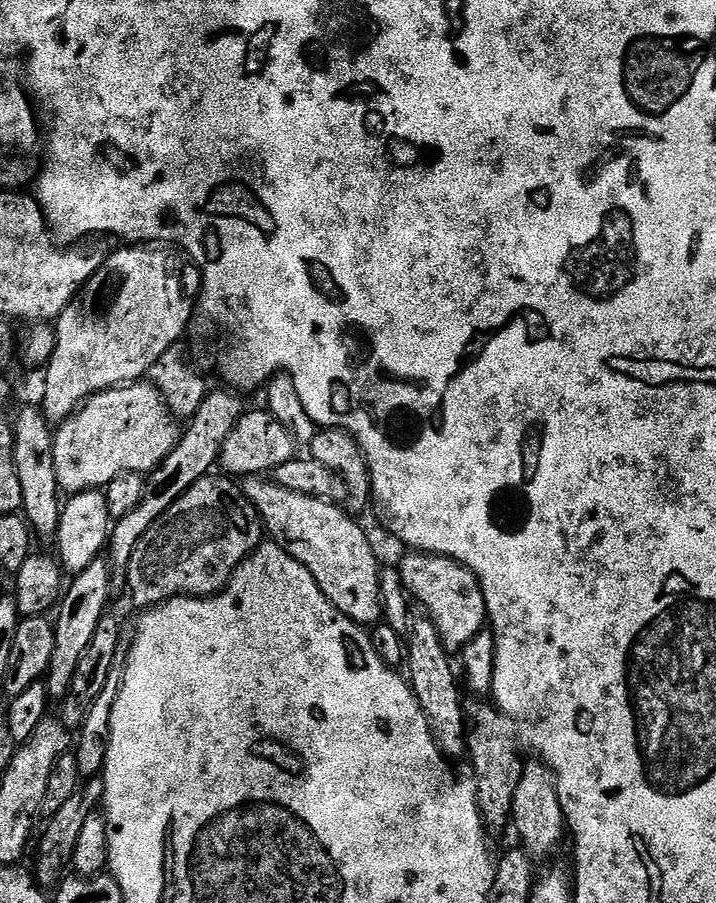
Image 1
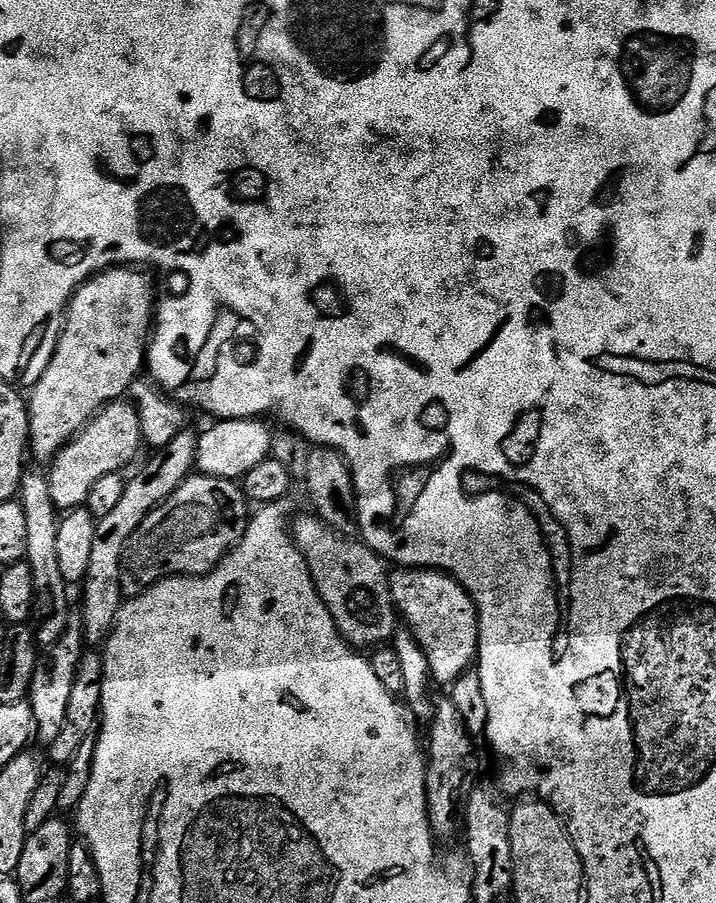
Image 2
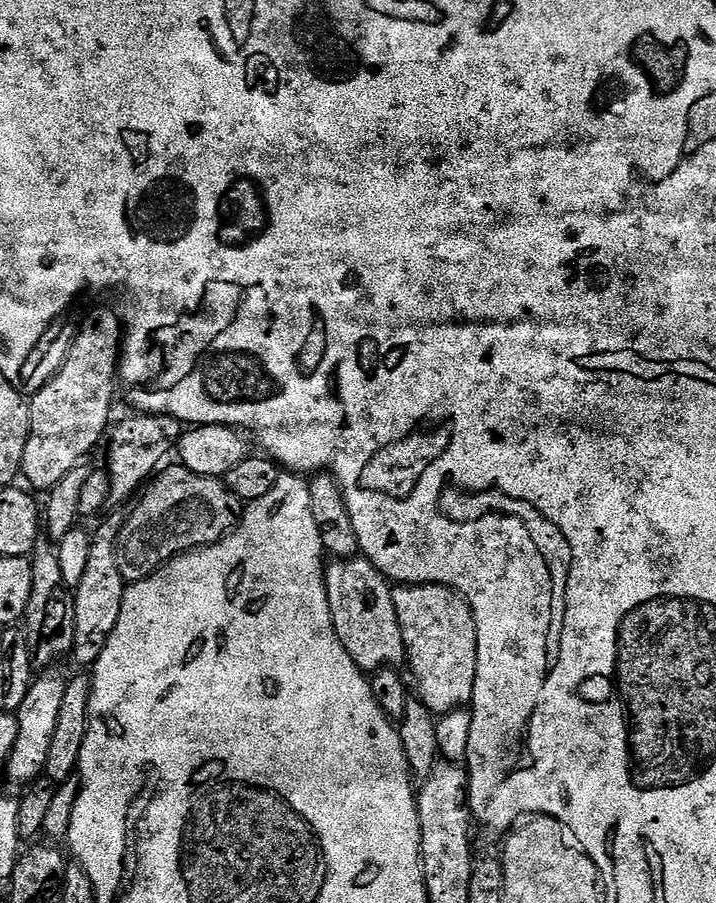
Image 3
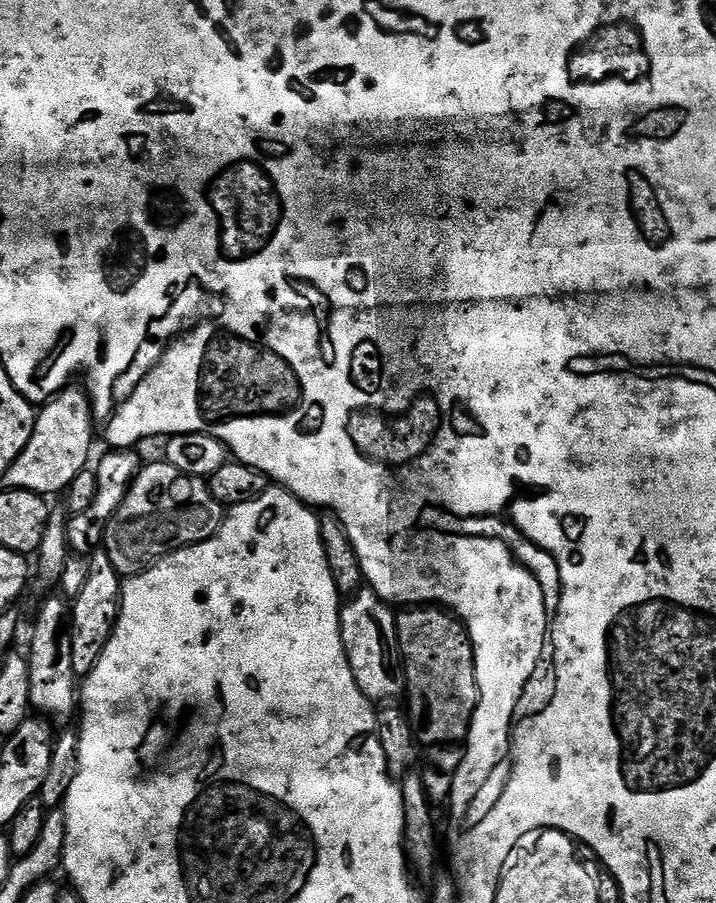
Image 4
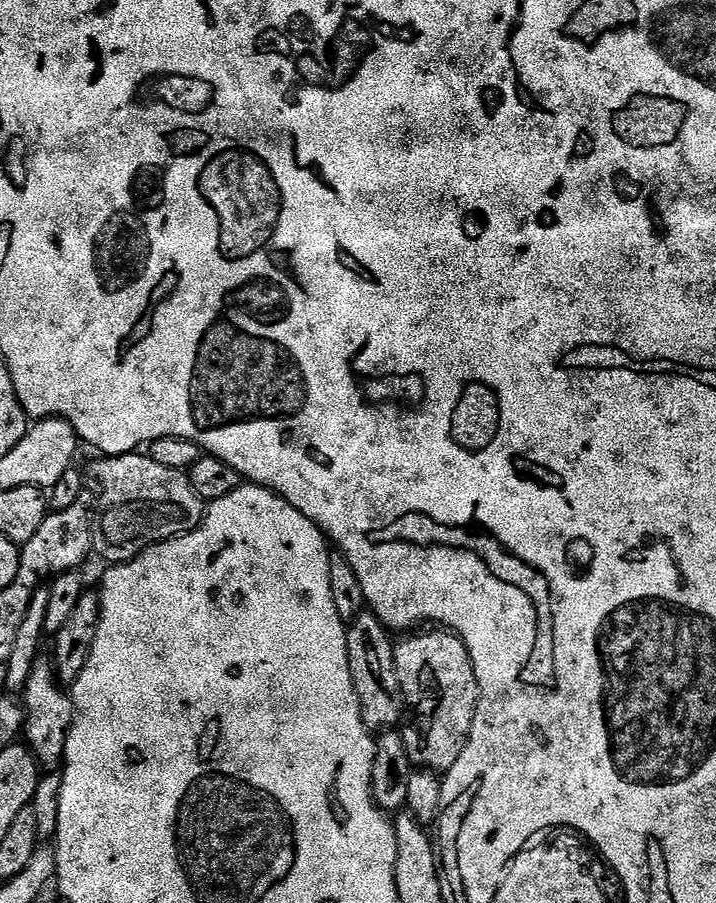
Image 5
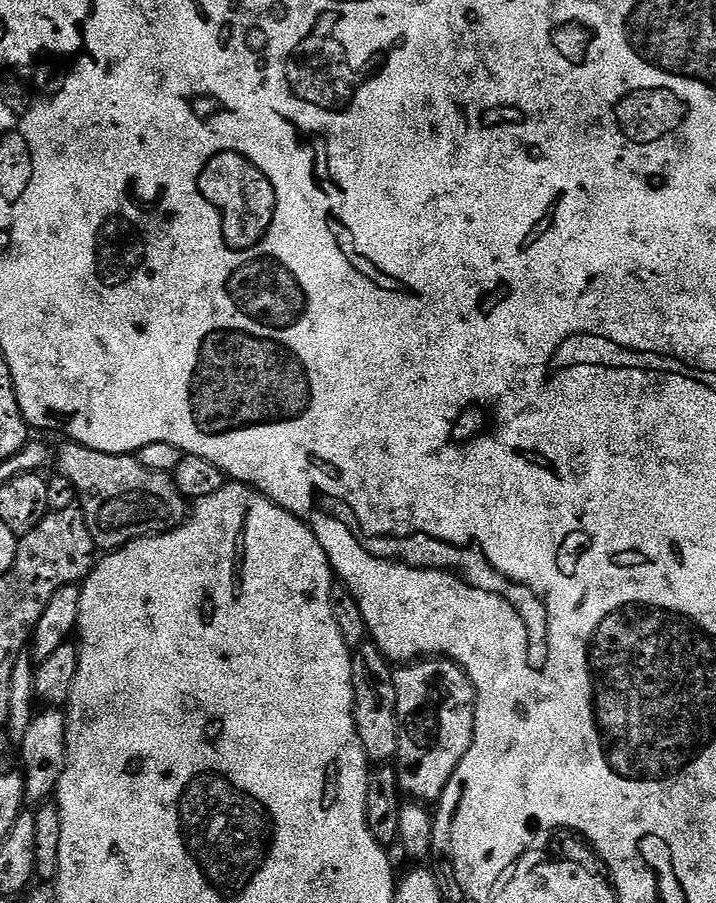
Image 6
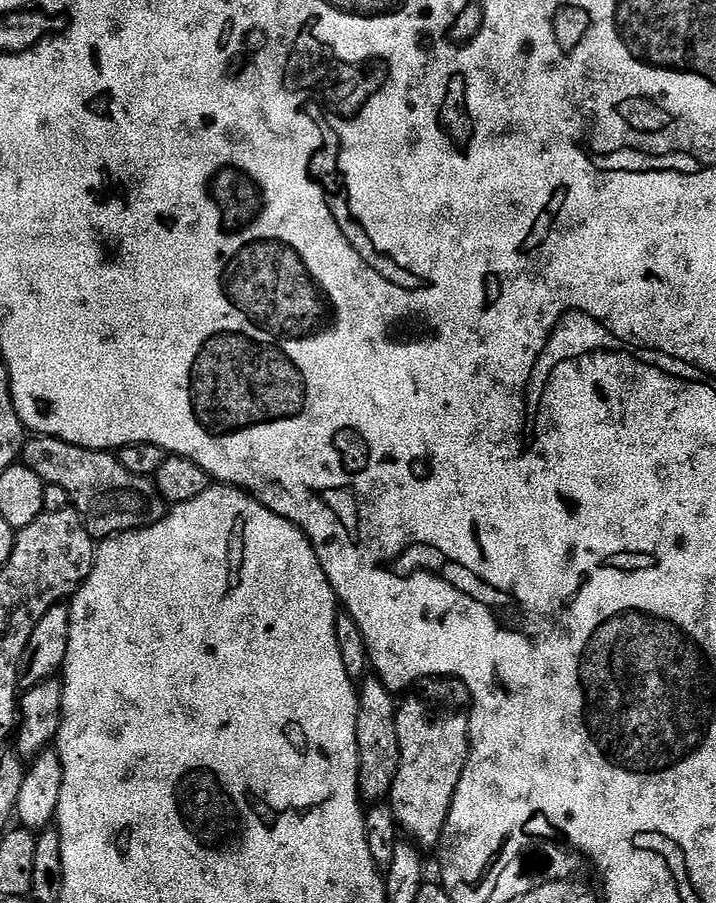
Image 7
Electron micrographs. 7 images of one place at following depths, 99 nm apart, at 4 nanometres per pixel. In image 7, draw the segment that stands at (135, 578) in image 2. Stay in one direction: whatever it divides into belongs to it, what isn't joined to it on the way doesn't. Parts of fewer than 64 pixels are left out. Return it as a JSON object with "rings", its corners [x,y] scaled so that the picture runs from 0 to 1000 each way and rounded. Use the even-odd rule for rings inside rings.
{"rings":[[[50,481],[35,486],[31,512],[42,520],[47,520],[47,525],[53,525],[53,529],[59,529],[63,536],[87,538],[87,543],[92,543],[99,561],[105,563],[109,570],[117,575],[120,587],[130,596],[149,596],[163,594],[166,589],[203,585],[232,570],[232,556],[218,540],[216,530],[182,525],[182,520],[176,520],[176,516],[170,516],[166,504],[158,503],[155,499],[103,494],[98,489],[74,483]]]}

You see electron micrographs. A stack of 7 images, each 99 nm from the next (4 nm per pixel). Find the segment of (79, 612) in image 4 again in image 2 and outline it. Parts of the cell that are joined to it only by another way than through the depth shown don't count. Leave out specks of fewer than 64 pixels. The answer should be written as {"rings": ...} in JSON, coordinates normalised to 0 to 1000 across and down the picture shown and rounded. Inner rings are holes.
{"rings":[[[258,476],[243,485],[230,496],[222,497],[212,506],[197,516],[196,523],[177,528],[179,537],[170,547],[165,561],[148,574],[134,577],[131,587],[131,606],[126,614],[126,627],[115,643],[117,651],[117,711],[123,715],[140,715],[149,710],[162,694],[162,685],[168,679],[176,661],[170,653],[170,622],[173,616],[173,604],[204,578],[204,574],[221,559],[232,556],[260,529],[270,526],[274,518],[274,495],[279,488],[278,482],[267,476]]]}

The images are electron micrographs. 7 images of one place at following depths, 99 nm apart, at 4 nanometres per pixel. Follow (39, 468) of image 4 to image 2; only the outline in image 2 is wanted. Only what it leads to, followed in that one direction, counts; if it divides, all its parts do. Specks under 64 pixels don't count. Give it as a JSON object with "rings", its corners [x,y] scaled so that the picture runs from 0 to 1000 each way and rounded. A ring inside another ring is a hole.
{"rings":[[[169,295],[135,301],[128,309],[113,315],[95,333],[87,362],[82,364],[84,377],[59,419],[53,419],[36,443],[43,504],[63,512],[77,509],[78,504],[140,457],[147,447],[177,440],[184,425],[203,411],[221,327],[212,320],[211,308],[201,301],[205,300],[190,295]]]}

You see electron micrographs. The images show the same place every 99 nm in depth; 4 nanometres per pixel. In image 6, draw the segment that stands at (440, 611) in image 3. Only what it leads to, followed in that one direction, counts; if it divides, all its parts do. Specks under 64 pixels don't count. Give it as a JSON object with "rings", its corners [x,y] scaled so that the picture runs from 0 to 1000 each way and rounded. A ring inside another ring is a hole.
{"rings":[[[588,729],[547,745],[556,769],[559,875],[581,888],[613,887],[662,817],[665,765],[641,735],[624,729]]]}

